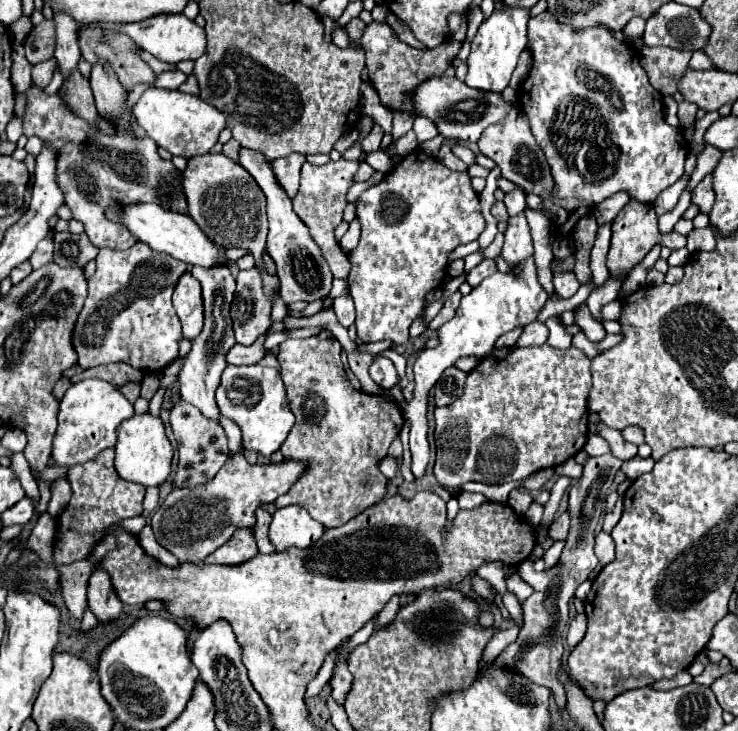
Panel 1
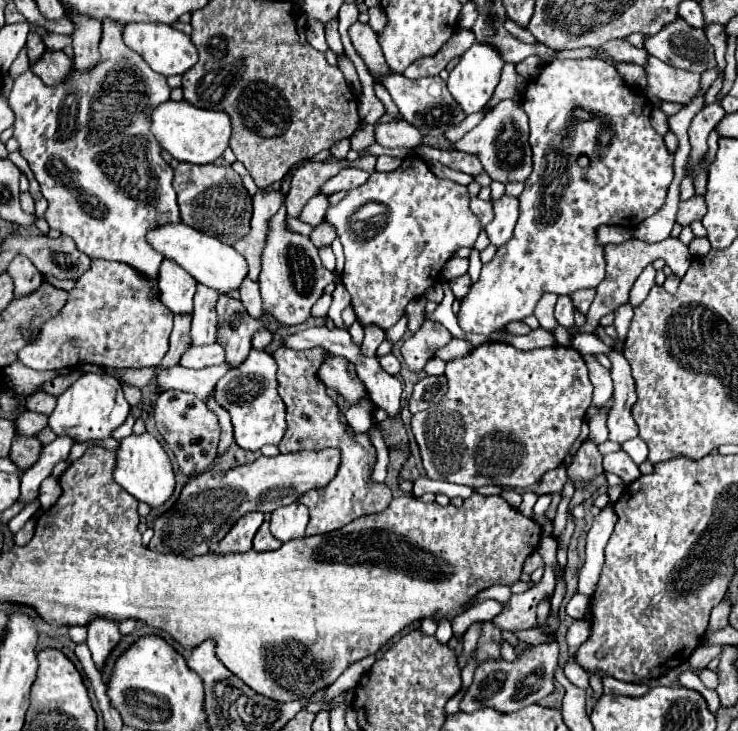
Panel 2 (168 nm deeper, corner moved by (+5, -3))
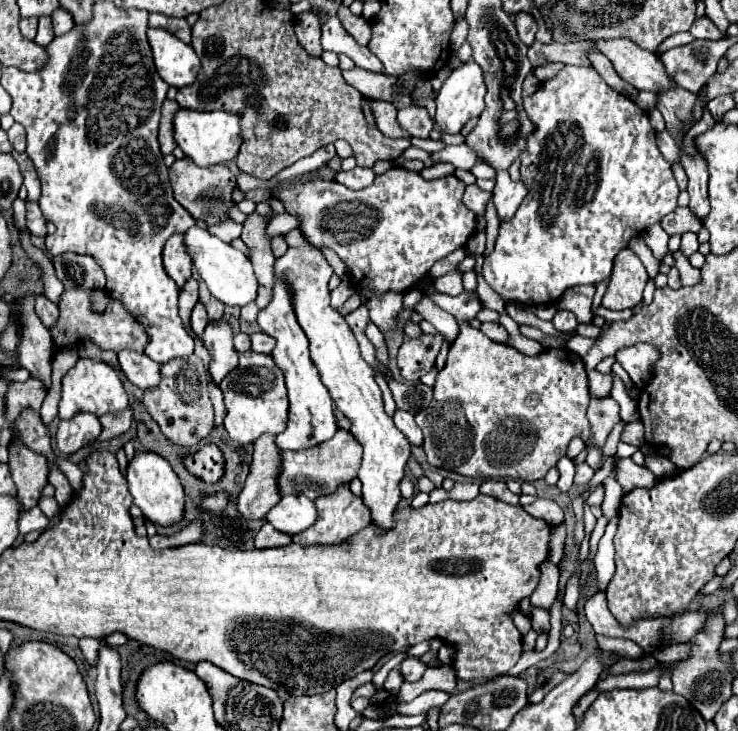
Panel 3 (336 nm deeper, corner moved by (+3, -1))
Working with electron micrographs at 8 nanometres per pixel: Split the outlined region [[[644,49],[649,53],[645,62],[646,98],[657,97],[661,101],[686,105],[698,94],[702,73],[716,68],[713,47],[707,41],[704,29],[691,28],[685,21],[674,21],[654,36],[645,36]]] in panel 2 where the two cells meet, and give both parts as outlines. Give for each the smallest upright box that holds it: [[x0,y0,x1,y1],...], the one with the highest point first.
[[644,21,716,73],[643,56,699,105]]

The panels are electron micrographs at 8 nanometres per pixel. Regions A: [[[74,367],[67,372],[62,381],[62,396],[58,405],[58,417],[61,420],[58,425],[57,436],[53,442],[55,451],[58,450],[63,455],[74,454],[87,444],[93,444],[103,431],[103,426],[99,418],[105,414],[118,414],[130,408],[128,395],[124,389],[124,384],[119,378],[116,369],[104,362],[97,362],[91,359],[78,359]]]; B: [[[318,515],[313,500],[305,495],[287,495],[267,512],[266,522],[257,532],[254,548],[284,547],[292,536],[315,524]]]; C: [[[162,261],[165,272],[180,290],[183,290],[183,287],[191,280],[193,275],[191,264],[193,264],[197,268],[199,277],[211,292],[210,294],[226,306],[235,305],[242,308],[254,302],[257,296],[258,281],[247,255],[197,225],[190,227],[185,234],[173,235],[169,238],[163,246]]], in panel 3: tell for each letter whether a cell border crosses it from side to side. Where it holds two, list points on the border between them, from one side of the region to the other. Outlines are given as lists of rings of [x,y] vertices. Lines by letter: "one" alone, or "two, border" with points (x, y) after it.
A: two, border (98, 418), (89, 412), (78, 412), (70, 418), (61, 420)
B: two, border (266, 522), (279, 530), (291, 536)
C: two, border (184, 234), (183, 244), (192, 263)

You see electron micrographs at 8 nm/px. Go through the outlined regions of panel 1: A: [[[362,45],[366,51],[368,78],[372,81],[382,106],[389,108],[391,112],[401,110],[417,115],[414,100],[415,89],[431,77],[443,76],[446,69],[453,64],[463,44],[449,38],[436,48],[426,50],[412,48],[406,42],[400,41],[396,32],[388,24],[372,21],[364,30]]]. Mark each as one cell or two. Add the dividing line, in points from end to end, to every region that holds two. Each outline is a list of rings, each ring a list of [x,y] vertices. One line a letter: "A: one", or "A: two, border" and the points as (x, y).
A: one

